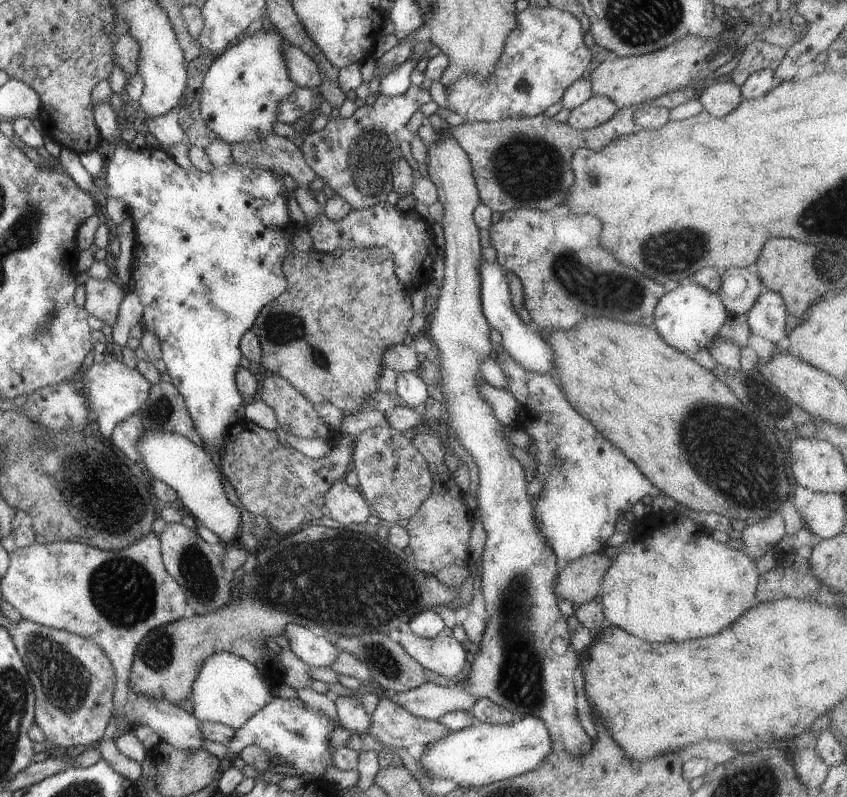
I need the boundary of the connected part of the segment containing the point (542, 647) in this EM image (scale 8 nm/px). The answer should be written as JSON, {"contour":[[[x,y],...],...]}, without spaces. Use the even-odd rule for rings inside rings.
{"contour":[[[437,113],[426,118],[440,135],[439,141],[428,146],[429,164],[427,172],[432,182],[437,186],[439,201],[444,205],[443,216],[440,223],[445,236],[445,277],[435,308],[430,311],[428,335],[438,346],[439,359],[437,369],[433,374],[435,382],[439,384],[445,395],[446,406],[442,412],[448,433],[456,436],[461,445],[464,445],[473,456],[479,470],[479,488],[477,492],[478,504],[473,510],[475,518],[483,522],[487,532],[487,541],[481,556],[482,580],[481,589],[485,598],[485,607],[490,618],[487,622],[481,643],[480,652],[474,657],[469,673],[465,673],[459,683],[443,687],[432,683],[430,680],[418,685],[414,689],[395,694],[389,693],[390,700],[398,706],[405,708],[411,715],[437,720],[439,716],[450,711],[470,711],[472,705],[486,697],[496,704],[507,708],[510,712],[517,712],[520,717],[533,716],[545,722],[551,740],[562,742],[564,751],[581,757],[592,750],[592,739],[582,727],[576,709],[576,690],[574,689],[574,672],[580,667],[580,655],[571,645],[571,632],[567,625],[567,617],[558,609],[558,597],[554,588],[559,568],[557,556],[539,533],[535,519],[535,501],[533,496],[526,493],[526,474],[522,464],[508,453],[510,441],[500,433],[502,423],[494,416],[492,406],[482,400],[478,391],[478,379],[482,377],[479,364],[488,356],[495,356],[490,343],[490,326],[481,303],[481,280],[479,264],[482,260],[481,238],[478,225],[473,214],[480,204],[481,198],[473,175],[472,165],[468,153],[460,143],[449,135],[449,124]],[[562,640],[566,644],[564,655],[558,655],[552,650],[552,642]]]}

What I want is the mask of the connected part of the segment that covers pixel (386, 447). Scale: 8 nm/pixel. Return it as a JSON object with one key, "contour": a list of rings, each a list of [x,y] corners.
{"contour":[[[390,425],[370,427],[358,434],[353,446],[353,462],[359,486],[383,526],[397,524],[402,518],[409,520],[428,498],[433,487],[433,476],[428,461],[412,441]]]}

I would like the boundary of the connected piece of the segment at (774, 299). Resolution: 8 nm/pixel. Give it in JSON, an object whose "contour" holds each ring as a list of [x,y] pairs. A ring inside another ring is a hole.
{"contour":[[[765,290],[756,299],[756,304],[747,312],[747,321],[752,333],[776,344],[788,336],[786,319],[789,312],[779,292]]]}

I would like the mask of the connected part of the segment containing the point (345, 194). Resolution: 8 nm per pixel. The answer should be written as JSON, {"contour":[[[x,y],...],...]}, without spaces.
{"contour":[[[410,85],[403,93],[398,96],[379,95],[372,105],[361,104],[349,118],[338,117],[329,119],[325,128],[317,132],[312,132],[300,141],[301,151],[303,152],[306,164],[314,170],[317,176],[323,178],[330,184],[337,195],[342,196],[346,202],[352,205],[353,209],[362,210],[379,202],[386,201],[386,197],[393,191],[392,165],[402,156],[396,137],[396,130],[405,126],[412,114],[420,109],[427,102],[430,102],[429,90],[424,90],[418,85]]]}

